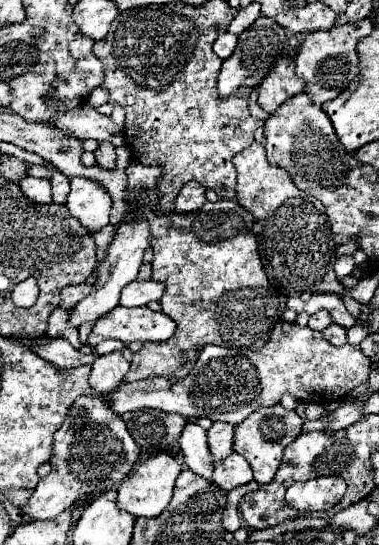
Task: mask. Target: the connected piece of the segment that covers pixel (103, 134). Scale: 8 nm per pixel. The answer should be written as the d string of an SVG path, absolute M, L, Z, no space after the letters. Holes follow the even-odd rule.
M81 104L67 112L57 110L55 116L51 118L51 124L63 130L67 136L75 136L77 140L95 138L101 142L111 142L115 146L121 146L125 144L125 138L119 126L123 126L125 112L119 106L115 106L111 118L99 114L91 104ZM113 122L117 122L117 126Z

